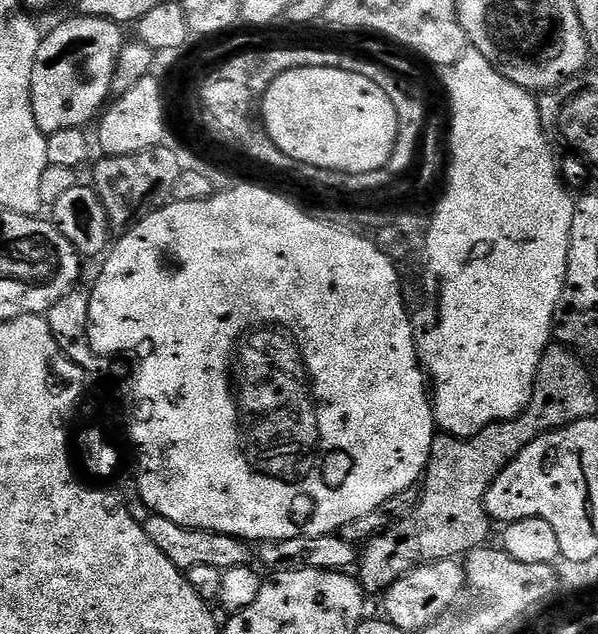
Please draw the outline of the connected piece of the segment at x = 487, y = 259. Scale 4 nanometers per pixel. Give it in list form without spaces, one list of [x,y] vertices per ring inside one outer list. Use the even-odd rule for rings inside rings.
[[[467,50],[460,57],[461,62],[455,66],[450,84],[455,96],[455,160],[456,171],[453,186],[447,195],[447,205],[438,206],[433,212],[433,230],[431,231],[431,259],[435,282],[441,286],[441,306],[435,309],[433,319],[422,325],[415,334],[415,348],[419,359],[429,377],[433,389],[433,407],[436,425],[446,435],[466,438],[475,436],[490,424],[499,420],[516,420],[527,409],[535,389],[537,366],[543,352],[553,340],[555,311],[561,302],[563,287],[567,281],[567,263],[569,262],[569,238],[573,230],[575,200],[570,196],[565,183],[552,141],[543,133],[543,117],[536,97],[526,88],[509,82],[492,66],[480,52]]]

